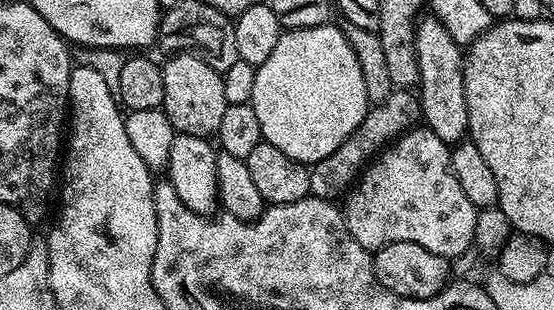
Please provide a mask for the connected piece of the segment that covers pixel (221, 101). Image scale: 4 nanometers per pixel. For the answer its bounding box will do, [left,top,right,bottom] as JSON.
[162,53,229,138]

